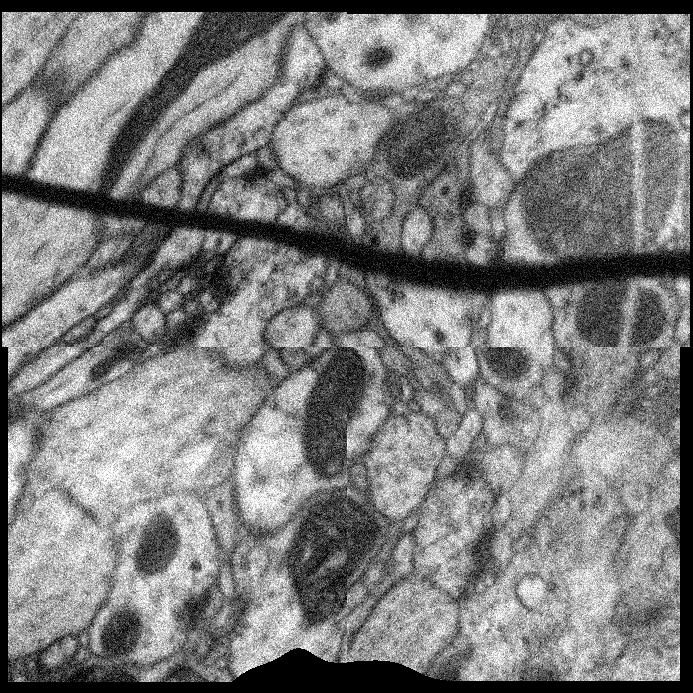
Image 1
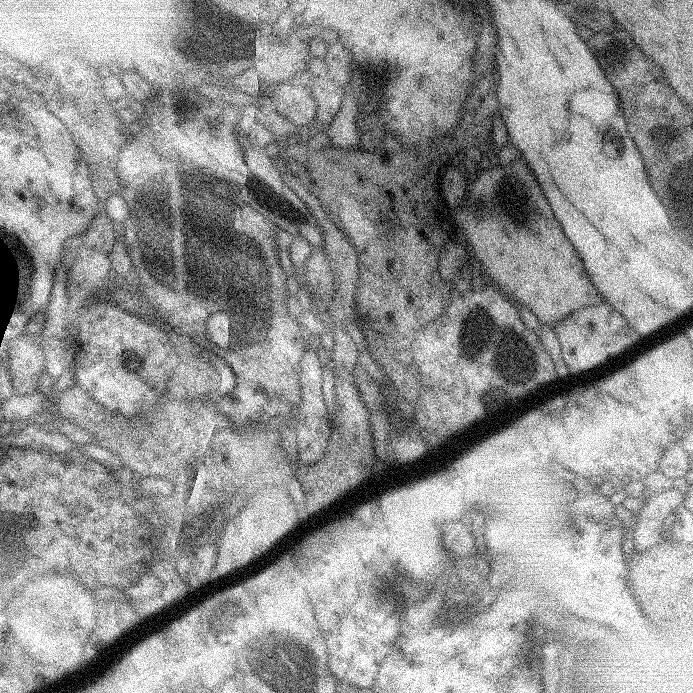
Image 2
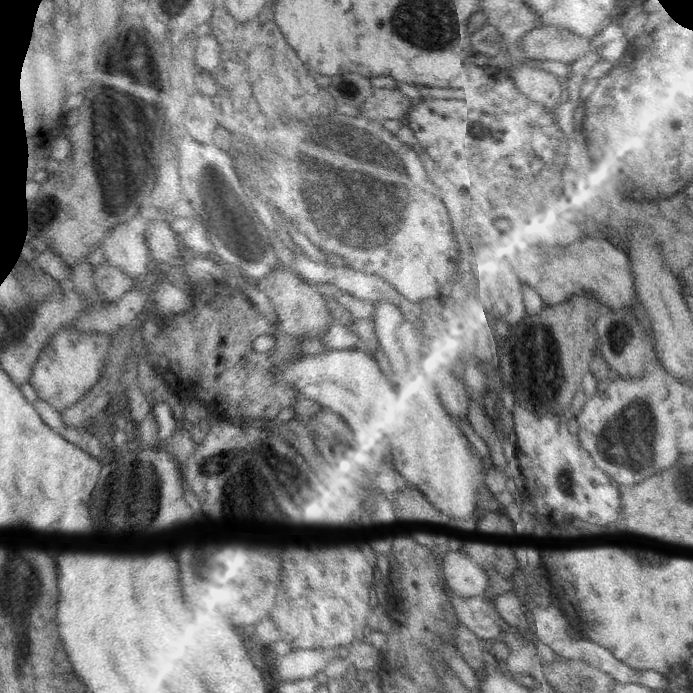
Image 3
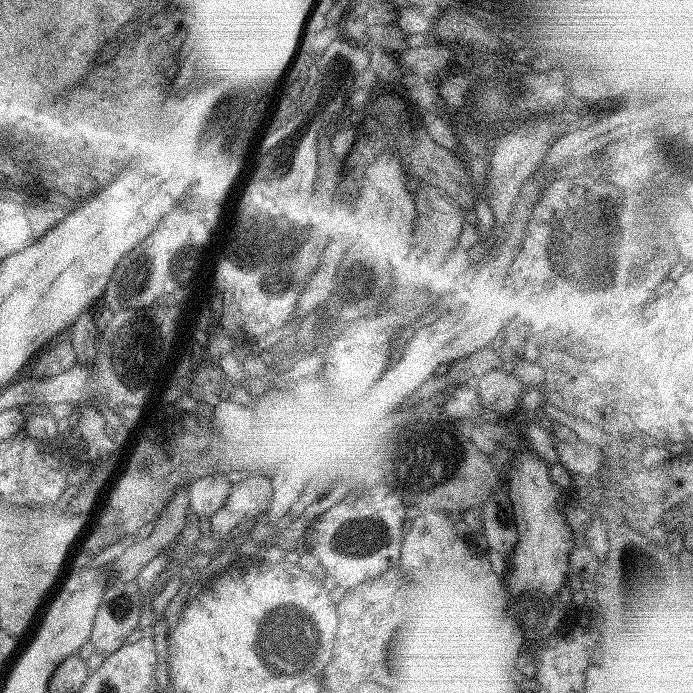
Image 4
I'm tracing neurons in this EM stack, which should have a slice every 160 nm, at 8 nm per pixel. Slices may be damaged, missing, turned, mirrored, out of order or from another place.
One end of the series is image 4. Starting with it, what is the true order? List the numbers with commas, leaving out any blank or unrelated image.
4, 3, 2, 1

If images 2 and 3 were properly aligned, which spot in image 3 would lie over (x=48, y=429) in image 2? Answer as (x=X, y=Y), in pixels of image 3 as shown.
(x=578, y=78)

